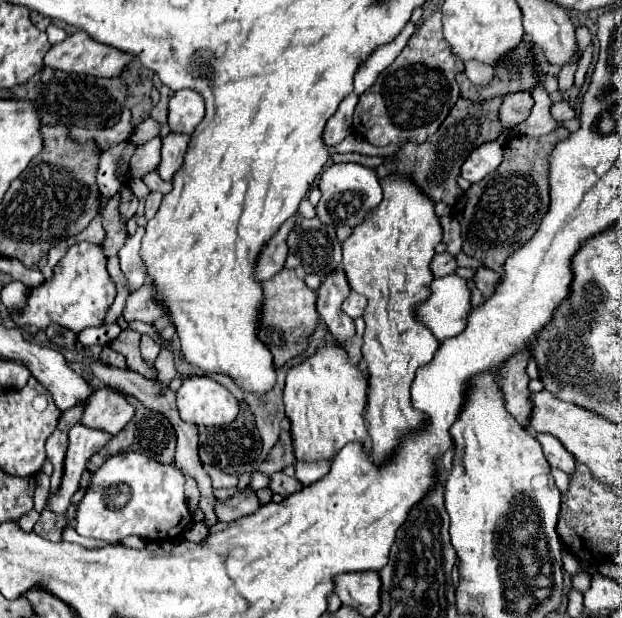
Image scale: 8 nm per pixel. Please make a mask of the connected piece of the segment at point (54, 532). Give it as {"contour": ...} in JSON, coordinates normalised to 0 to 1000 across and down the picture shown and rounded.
{"contour":[[[71,822],[64,828],[64,838],[61,838],[58,851],[55,851],[55,861],[61,867],[80,874],[80,877],[96,877],[100,874],[100,861],[103,861],[103,854],[109,848],[113,848],[113,841],[109,841],[106,832],[90,832],[80,822]]]}

